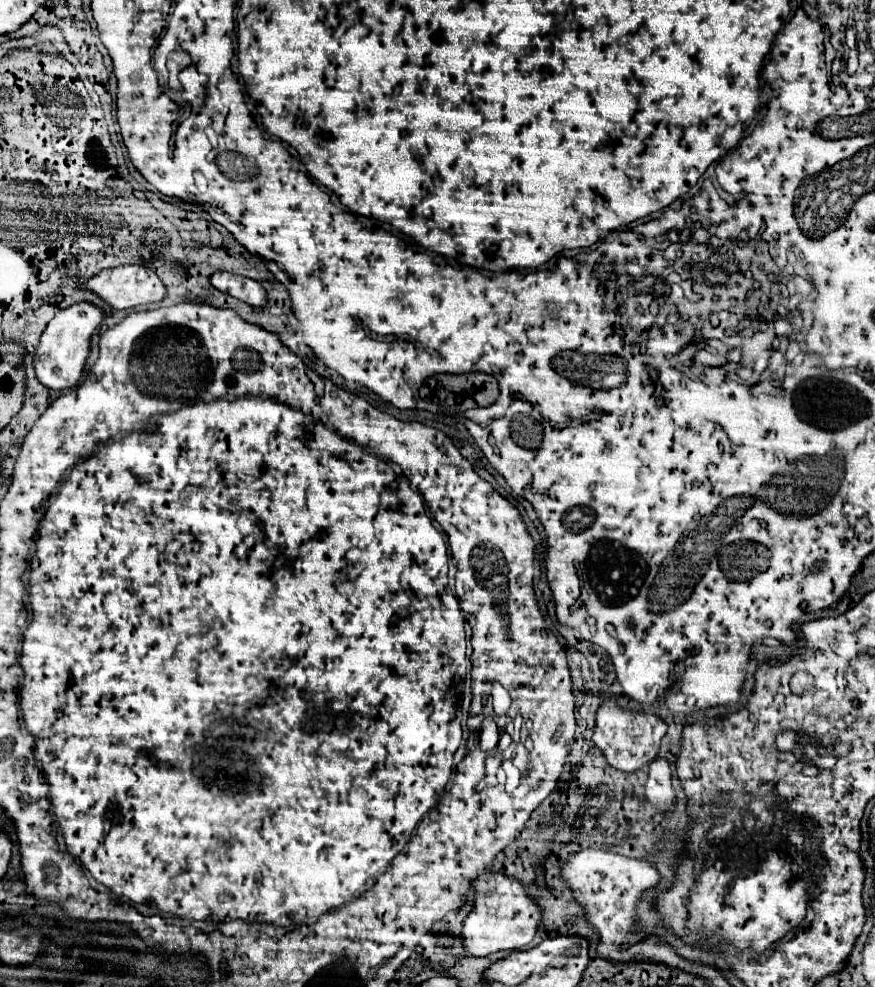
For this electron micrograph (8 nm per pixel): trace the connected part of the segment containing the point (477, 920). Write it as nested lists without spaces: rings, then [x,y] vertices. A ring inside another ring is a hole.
[[[483,873],[475,879],[473,891],[473,911],[465,917],[459,933],[467,955],[485,957],[497,951],[519,951],[533,941],[541,923],[541,909],[525,895],[525,887],[519,881],[501,873]]]

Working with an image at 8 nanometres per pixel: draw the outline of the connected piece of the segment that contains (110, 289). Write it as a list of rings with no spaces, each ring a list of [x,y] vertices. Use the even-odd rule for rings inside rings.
[[[143,265],[103,269],[95,277],[81,283],[79,289],[99,295],[113,309],[131,309],[135,305],[161,303],[165,297],[165,285],[151,269]]]

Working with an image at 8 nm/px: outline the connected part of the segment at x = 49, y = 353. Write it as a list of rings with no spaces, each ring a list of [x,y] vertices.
[[[77,303],[65,311],[59,311],[51,319],[51,323],[45,327],[45,331],[39,339],[39,345],[35,349],[35,359],[33,359],[35,375],[41,385],[51,387],[51,389],[71,389],[77,385],[77,381],[83,373],[83,365],[89,357],[91,335],[101,325],[103,317],[105,315],[99,307],[95,307],[91,303]]]

